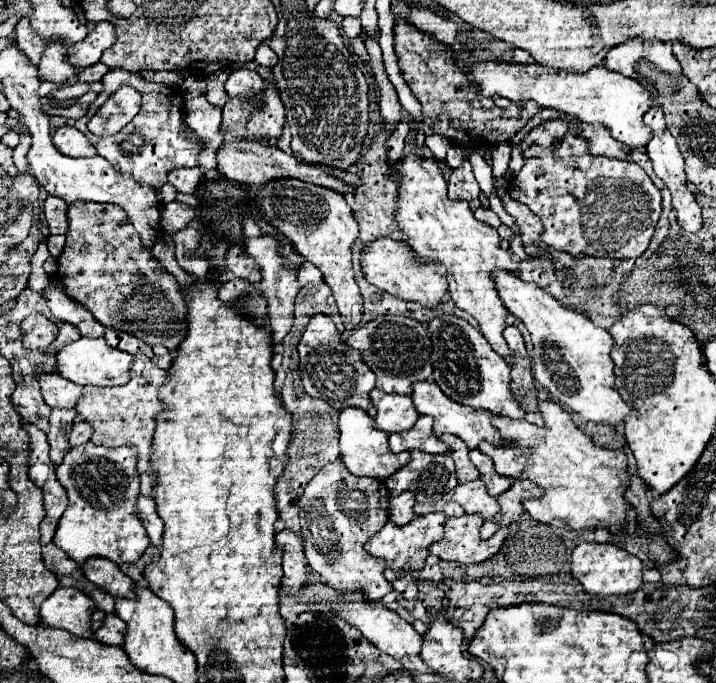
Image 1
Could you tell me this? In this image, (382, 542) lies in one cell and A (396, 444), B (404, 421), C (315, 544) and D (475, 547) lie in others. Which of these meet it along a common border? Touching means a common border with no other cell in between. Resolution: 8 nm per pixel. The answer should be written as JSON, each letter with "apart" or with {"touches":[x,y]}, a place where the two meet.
{"A":"apart","B":"apart","C":{"touches":[369,540]},"D":{"touches":[442,538]}}

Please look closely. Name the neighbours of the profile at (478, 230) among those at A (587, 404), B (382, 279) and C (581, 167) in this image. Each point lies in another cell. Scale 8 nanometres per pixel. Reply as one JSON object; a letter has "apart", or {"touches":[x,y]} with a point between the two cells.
{"A":{"touches":[497,289]},"B":{"touches":[432,261]},"C":"apart"}

